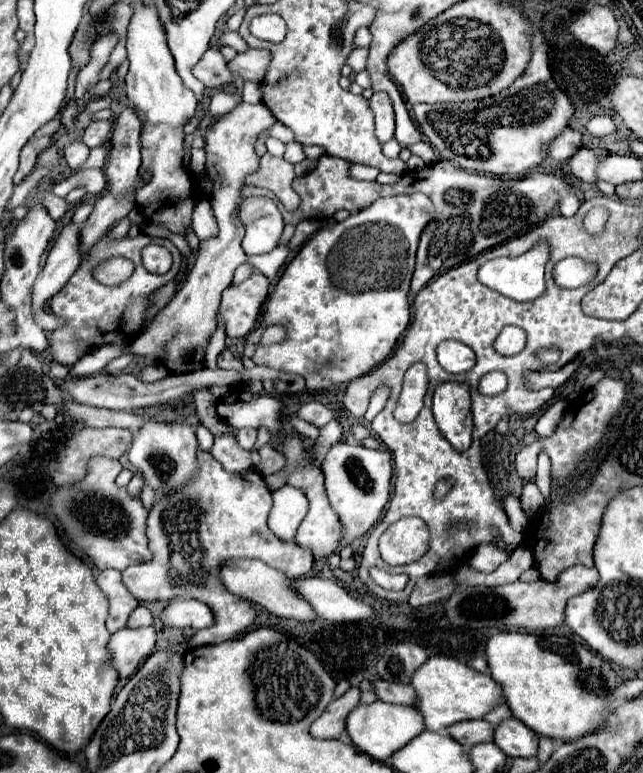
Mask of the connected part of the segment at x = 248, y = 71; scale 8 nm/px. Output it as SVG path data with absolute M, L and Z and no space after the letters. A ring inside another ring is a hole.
M248 49L242 55L236 55L230 63L230 71L238 71L246 81L260 83L262 75L266 73L266 67L270 63L270 51L264 49Z

